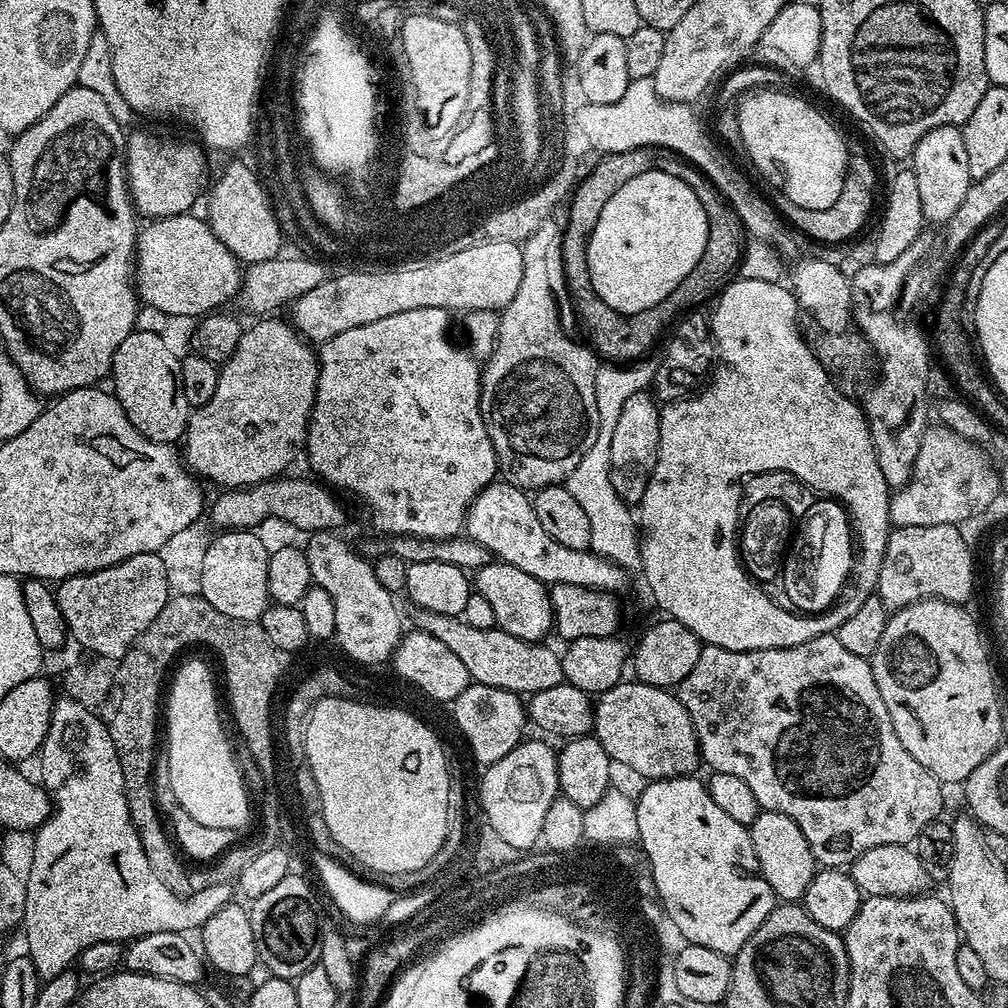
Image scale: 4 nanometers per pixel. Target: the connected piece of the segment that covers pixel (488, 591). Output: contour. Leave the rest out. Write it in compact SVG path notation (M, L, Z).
M493 558L486 566L475 569L474 591L489 600L494 610L496 627L506 630L506 634L514 634L514 638L540 642L545 639L544 635L547 632L553 631L549 585L526 574L526 570L518 570L518 566L510 566Z

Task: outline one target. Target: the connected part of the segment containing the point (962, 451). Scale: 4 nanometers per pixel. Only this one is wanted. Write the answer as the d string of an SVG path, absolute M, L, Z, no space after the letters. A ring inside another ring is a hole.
M930 426L924 431L914 474L906 486L891 493L890 518L895 527L959 526L964 519L987 513L1001 495L1001 473L974 441L960 437L948 427Z

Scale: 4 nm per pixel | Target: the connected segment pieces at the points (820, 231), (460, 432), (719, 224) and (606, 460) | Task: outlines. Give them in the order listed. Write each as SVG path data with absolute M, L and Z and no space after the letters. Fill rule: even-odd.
M853 151L848 158L846 178L842 182L842 194L838 194L838 202L826 210L806 210L806 206L798 206L790 202L790 198L777 195L774 208L783 219L788 219L798 231L812 240L817 240L817 245L843 245L851 241L857 234L865 230L864 223L872 212L872 203L876 200L876 168L872 160L862 153Z
M443 308L402 310L402 314L390 314L390 318L366 322L366 326L354 326L354 330L346 330L330 338L318 352L320 373L316 379L316 397L312 403L312 417L308 419L306 441L308 464L325 485L341 493L349 492L350 495L357 496L368 507L368 512L372 515L372 524L377 528L375 531L385 536L448 540L451 536L461 535L464 532L464 519L468 517L468 507L472 505L477 494L487 484L493 483L498 476L494 446L490 442L490 434L486 434L486 422L480 409L482 364L481 361L475 360L477 357L467 347L455 348L452 345L452 340L448 337L448 316L449 313Z
M672 152L672 158L676 162L670 162L670 160L662 162L662 172L674 174L674 178L682 178L682 182L686 182L686 186L690 186L690 190L694 190L694 194L698 194L698 202L702 202L708 219L706 250L702 254L698 266L694 266L691 276L687 276L676 288L676 304L685 304L688 307L688 300L692 300L697 306L700 306L705 303L704 292L708 292L708 288L712 288L712 284L716 284L716 280L720 280L720 276L731 277L734 269L739 265L741 260L737 258L736 253L741 255L744 253L744 229L738 214L725 200L725 193L719 192L711 184L711 179L707 175L701 173L692 162L677 152Z
M648 356L639 362L628 362L621 366L616 362L604 362L594 374L594 386L598 398L598 438L594 438L594 446L582 454L582 462L574 466L574 470L566 481L570 494L586 510L586 518L590 518L591 551L597 556L606 558L625 570L636 570L640 566L640 534L638 520L633 509L618 494L614 482L610 478L610 441L614 439L614 426L618 426L618 418L633 394L645 391L655 376L658 376L659 359Z

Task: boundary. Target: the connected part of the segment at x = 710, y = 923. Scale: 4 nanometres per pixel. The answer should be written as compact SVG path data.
M695 775L675 776L669 780L653 780L643 785L645 788L641 790L640 796L637 795L635 797L636 813L638 814L638 844L642 849L643 855L648 855L646 864L650 869L654 885L657 886L657 893L660 895L660 904L663 912L674 920L675 925L679 927L684 935L685 941L698 946L706 946L706 950L718 950L718 954L732 958L735 957L736 951L754 934L754 930L758 930L758 926L762 926L762 922L766 922L766 918L772 913L778 901L764 877L752 871L752 869L756 868L756 855L752 849L752 840L748 837L748 828L745 825L734 822L734 818L726 815L714 803L714 798L710 798L707 783L703 779L696 779Z

